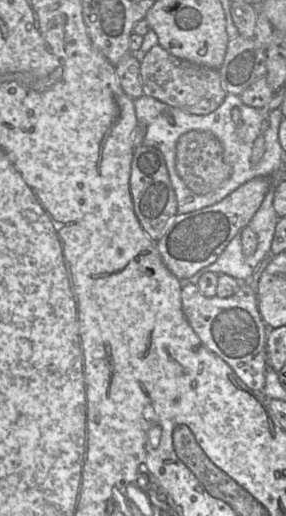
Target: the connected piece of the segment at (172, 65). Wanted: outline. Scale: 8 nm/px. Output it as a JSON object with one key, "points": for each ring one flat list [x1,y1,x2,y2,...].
{"points":[[160,45,152,47,142,58,140,77,144,95,195,115,215,111,227,96,218,69,180,59]]}

